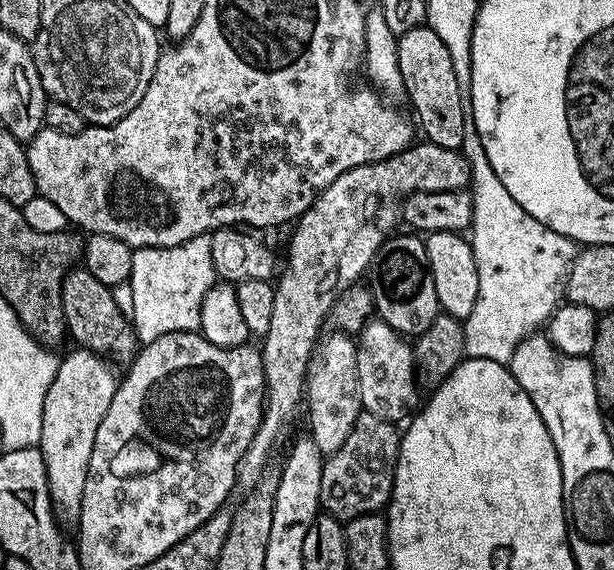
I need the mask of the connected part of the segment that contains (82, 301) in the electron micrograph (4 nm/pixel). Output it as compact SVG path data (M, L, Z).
M74 267L66 273L61 281L61 310L65 316L68 336L73 336L80 348L89 349L118 366L121 364L121 367L128 366L137 356L139 342L132 320L127 316L126 310L117 306L113 289L99 283L99 279L91 275L91 271L84 267Z

